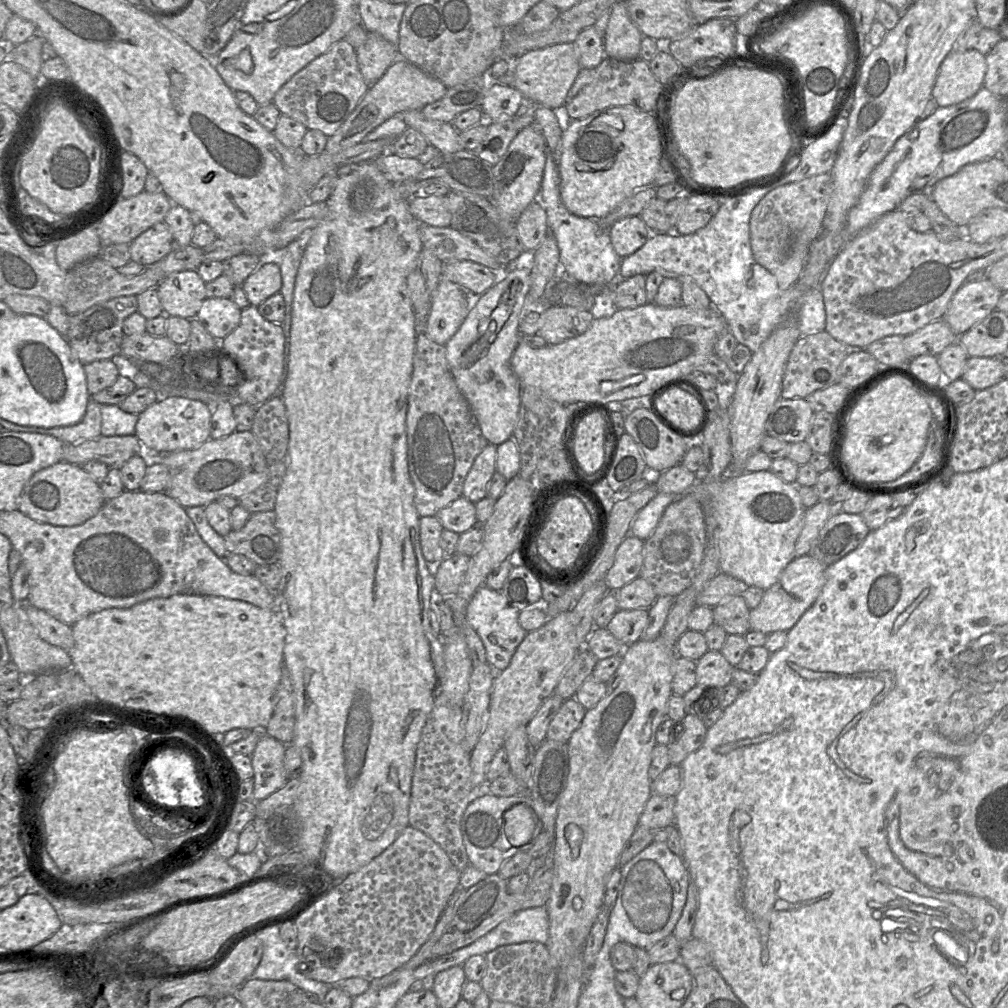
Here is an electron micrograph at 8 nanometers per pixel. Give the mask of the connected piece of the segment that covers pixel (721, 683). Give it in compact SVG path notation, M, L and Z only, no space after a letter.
M708 649L696 661L696 682L702 686L722 688L731 682L734 668L720 651Z

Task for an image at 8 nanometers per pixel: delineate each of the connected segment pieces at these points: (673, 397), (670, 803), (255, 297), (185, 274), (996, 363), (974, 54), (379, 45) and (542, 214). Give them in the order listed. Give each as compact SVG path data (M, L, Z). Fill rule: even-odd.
M674 386L656 401L657 408L676 426L693 429L700 421L701 406L690 392Z
M652 793L640 815L638 825L658 830L674 824L675 796Z
M273 258L264 259L262 264L250 274L241 287L250 305L259 306L281 290L282 277L278 263Z
M197 270L175 272L156 287L165 315L193 319L206 299L206 283Z
M969 357L962 379L980 391L1004 379L1004 370L1005 365L997 358Z
M977 50L951 51L942 61L932 89L938 107L959 104L973 97L981 87L986 59Z
M368 33L366 41L356 49L359 70L370 86L377 82L399 58L398 49L378 34Z
M533 201L519 215L515 225L524 249L536 250L547 233L546 211Z

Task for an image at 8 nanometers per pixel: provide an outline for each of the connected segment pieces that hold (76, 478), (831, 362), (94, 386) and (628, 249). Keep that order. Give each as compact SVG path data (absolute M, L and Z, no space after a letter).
M61 460L30 478L21 494L18 510L39 522L77 526L94 517L105 502L100 484L82 466Z
M827 331L801 336L793 346L785 366L781 397L806 399L817 390L839 383L839 369L848 354L849 347Z
M122 355L107 360L97 360L84 365L87 389L89 395L96 394L103 389L112 386L121 373L124 365L127 368L136 369L139 363L133 363Z
M640 215L622 218L616 221L608 231L611 244L621 258L641 248L652 232Z

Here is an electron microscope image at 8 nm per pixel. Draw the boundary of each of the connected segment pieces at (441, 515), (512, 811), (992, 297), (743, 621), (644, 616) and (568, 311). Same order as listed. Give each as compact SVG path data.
M461 495L448 506L441 509L436 517L444 529L463 533L478 525L475 503Z
M525 803L515 804L504 813L504 832L513 846L526 844L535 827L534 811Z
M988 278L965 282L952 297L943 319L959 337L996 310L1002 293Z
M742 595L731 596L714 606L712 609L714 623L720 625L727 634L745 635L750 630L750 609Z
M648 609L618 610L606 628L624 646L640 640L648 623Z
M548 305L541 314L540 328L536 334L543 337L548 345L560 344L586 332L593 319L592 313L587 310L563 305Z

